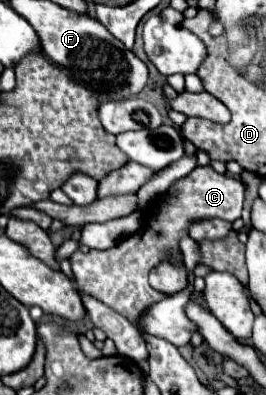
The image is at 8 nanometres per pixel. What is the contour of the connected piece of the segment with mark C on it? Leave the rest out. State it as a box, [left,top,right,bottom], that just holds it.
[70,166,244,330]

